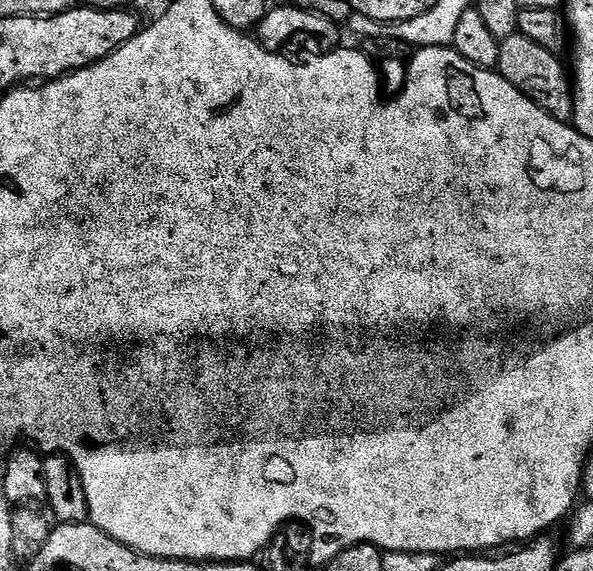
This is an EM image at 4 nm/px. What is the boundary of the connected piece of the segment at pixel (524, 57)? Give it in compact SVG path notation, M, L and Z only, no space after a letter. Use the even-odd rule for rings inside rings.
M520 33L500 40L499 61L496 70L519 93L523 93L539 109L543 109L551 117L561 123L569 123L573 118L573 83L570 72L561 62L562 56L543 49L543 45L535 45L531 37L523 37Z

